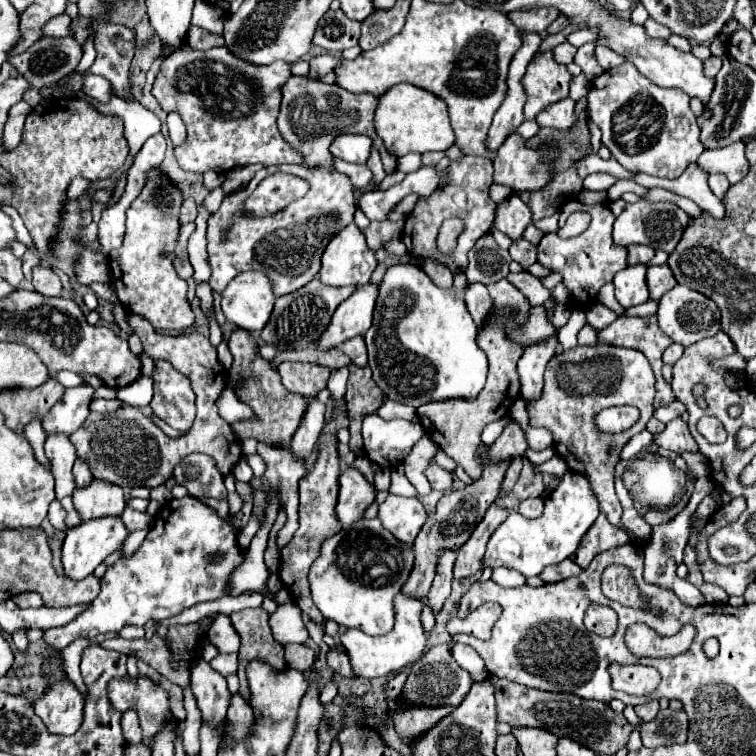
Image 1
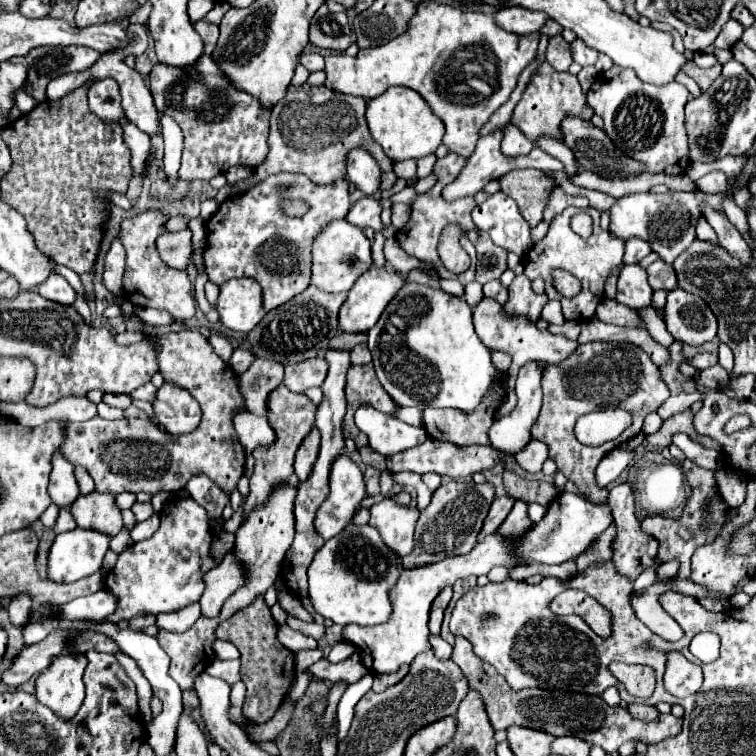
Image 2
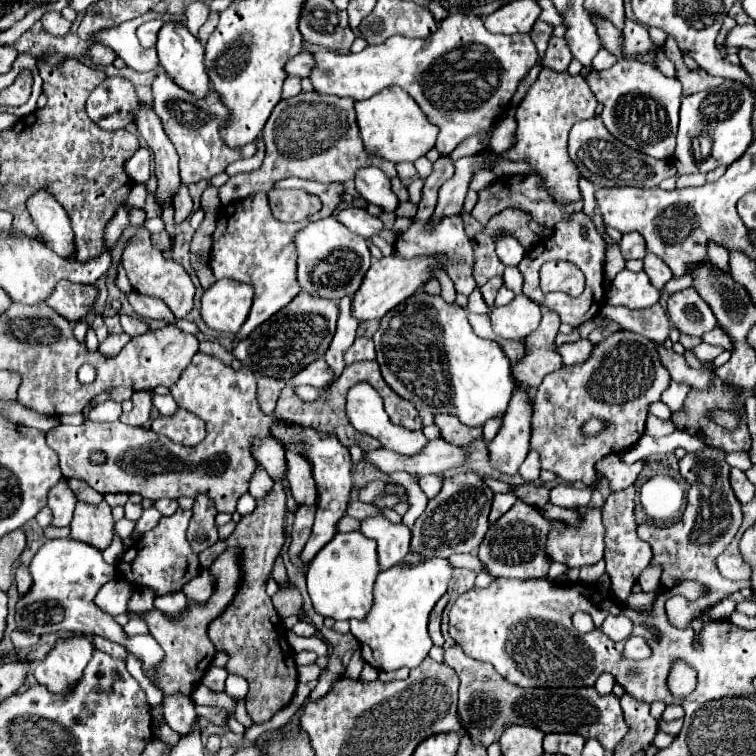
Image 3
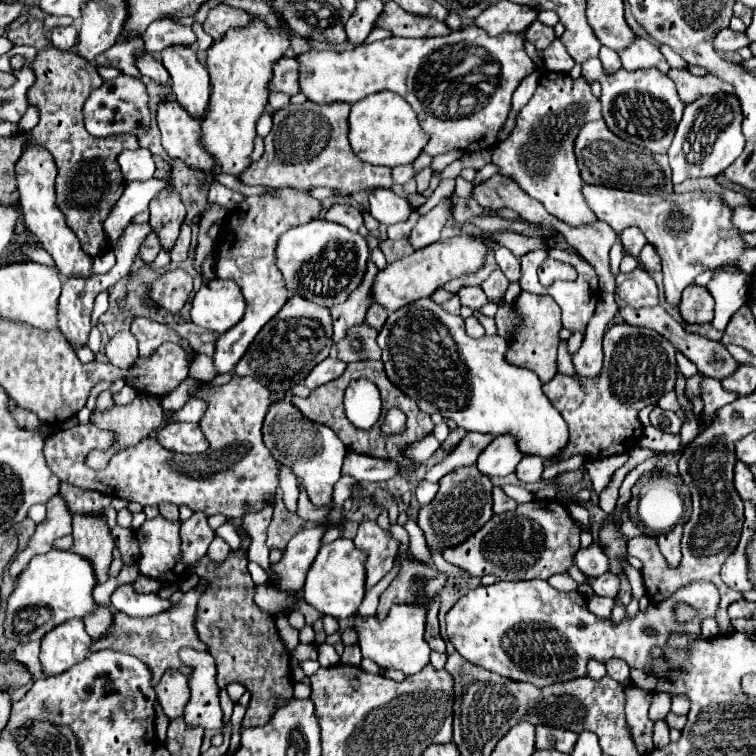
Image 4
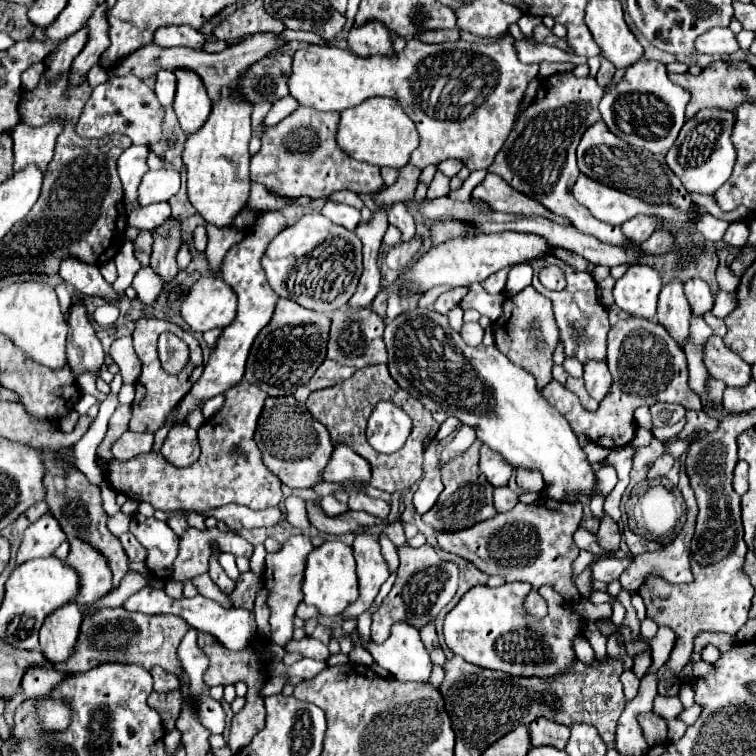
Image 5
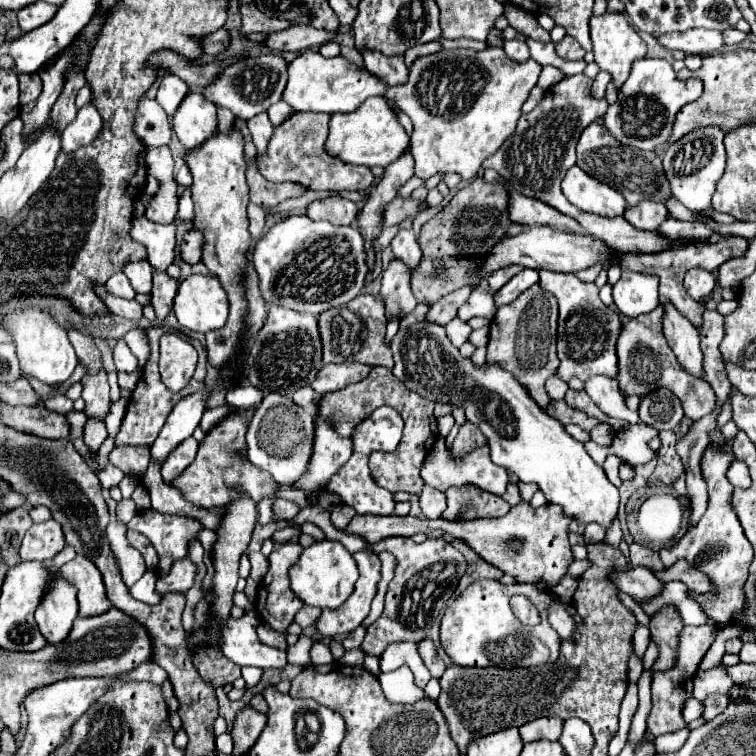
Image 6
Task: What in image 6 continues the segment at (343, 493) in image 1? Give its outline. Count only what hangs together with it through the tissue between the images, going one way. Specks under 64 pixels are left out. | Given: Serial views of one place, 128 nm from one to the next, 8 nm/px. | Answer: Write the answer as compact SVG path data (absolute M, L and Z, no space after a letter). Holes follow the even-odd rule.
M268 394L262 404L256 408L254 418L250 420L246 442L248 442L248 460L270 472L278 484L294 484L308 470L308 460L312 456L314 440L314 416L304 408L296 406L290 398L280 394ZM292 542L274 548L268 558L268 574L260 582L256 608L262 620L268 622L280 634L286 634L288 626L294 622L296 612L304 606L304 602L290 590L288 580L288 568L292 568L292 562L300 558L302 550L304 548L300 544Z

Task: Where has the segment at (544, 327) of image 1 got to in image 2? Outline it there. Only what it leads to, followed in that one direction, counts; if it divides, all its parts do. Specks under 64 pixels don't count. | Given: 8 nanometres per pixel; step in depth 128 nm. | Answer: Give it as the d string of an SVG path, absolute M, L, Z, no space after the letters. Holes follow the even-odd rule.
M484 296L474 306L472 312L474 312L474 328L476 328L478 338L488 348L494 348L494 350L500 350L500 352L506 352L512 356L512 364L510 364L508 378L506 378L506 398L510 398L514 394L514 380L516 380L520 366L524 366L526 362L532 362L532 360L556 364L560 360L566 360L578 346L578 342L568 340L560 334L550 334L546 330L538 330L536 324L532 324L532 320L528 320L528 316L508 316L504 312L504 306L498 304L496 300L488 298L488 296Z

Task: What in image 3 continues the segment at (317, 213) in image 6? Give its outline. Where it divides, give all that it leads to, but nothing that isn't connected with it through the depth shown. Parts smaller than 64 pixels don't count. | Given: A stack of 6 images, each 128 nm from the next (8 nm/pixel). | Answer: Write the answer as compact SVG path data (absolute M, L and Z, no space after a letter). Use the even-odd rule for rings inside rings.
M346 206L342 208L336 218L354 234L360 234L364 238L376 236L382 230L386 230L384 222L378 216L372 216L364 206Z

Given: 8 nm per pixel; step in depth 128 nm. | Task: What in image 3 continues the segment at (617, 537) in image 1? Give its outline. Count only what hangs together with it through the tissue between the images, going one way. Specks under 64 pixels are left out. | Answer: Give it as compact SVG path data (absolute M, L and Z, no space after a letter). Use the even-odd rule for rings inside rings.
M604 560L596 562L596 564L590 564L588 568L580 568L580 578L578 582L580 584L596 584L600 580L600 576L604 574Z

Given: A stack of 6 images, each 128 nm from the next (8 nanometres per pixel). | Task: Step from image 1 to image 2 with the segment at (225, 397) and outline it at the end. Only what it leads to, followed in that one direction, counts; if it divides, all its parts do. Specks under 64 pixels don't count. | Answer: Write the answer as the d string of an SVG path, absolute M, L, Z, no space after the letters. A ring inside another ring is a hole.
M244 408L244 412L236 412L234 428L238 432L240 444L244 446L246 454L250 454L256 446L268 446L276 440L274 430L268 424L266 416L256 416Z

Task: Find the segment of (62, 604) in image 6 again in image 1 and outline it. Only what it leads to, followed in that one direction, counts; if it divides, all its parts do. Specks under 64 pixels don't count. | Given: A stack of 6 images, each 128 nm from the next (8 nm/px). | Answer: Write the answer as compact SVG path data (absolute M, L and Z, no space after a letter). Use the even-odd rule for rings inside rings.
M70 680L52 684L34 704L36 714L52 734L74 734L84 720L84 698Z

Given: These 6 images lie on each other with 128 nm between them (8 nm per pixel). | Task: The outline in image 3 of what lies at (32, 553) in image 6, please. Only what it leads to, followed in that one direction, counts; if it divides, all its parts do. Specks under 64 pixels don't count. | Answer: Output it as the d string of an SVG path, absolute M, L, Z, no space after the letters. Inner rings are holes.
M60 478L60 484L56 484L50 492L48 492L48 506L54 514L52 524L54 526L68 526L74 514L74 506L76 506L76 496L74 492L68 488L68 480ZM20 566L16 570L16 586L18 586L20 596L24 596L24 592L28 592L28 588L32 588L32 576L26 566Z

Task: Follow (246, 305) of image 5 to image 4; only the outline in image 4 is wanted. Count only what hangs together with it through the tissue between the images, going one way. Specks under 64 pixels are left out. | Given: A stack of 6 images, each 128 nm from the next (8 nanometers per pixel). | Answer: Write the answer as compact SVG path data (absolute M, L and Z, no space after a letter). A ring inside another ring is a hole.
M278 188L274 190L274 194L248 196L232 212L228 212L226 220L220 226L220 234L216 238L214 272L218 278L234 280L242 288L248 306L240 324L224 332L216 342L214 366L218 368L218 374L234 370L240 356L244 356L246 348L260 332L260 328L268 320L272 320L290 298L284 278L280 276L280 268L276 268L276 240L286 230L298 224L306 224L312 218L318 218L320 210L322 210L322 202L312 198L308 190Z

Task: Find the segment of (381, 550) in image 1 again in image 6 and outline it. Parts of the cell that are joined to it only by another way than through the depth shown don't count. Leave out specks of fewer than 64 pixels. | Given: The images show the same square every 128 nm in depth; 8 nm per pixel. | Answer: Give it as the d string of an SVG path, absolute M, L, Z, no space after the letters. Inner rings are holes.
M320 540L302 552L300 560L290 570L290 580L294 594L304 604L334 610L342 606L348 600L348 596L354 592L354 584L358 580L358 566L352 554L340 542Z

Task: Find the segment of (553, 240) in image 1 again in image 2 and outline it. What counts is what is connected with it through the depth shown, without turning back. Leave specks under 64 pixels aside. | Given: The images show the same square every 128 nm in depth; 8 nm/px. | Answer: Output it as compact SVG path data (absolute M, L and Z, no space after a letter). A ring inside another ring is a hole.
M566 208L562 214L558 214L550 228L548 228L548 234L544 240L540 240L538 244L532 246L532 250L528 252L526 256L526 262L524 262L524 276L528 276L530 280L534 278L544 278L546 280L546 294L548 298L558 298L560 304L562 304L562 312L564 312L564 318L566 320L588 320L594 316L596 312L596 306L598 302L602 300L602 294L604 294L604 284L606 284L606 278L610 276L610 272L614 268L620 268L622 266L622 256L624 256L624 242L618 240L616 236L612 236L608 230L602 230L600 228L600 212L594 210L594 208L586 208L584 212L588 212L592 218L594 218L594 230L592 230L592 236L590 238L580 238L578 234L572 232L570 228L570 218L580 212L578 208ZM556 268L562 268L566 272L570 272L572 276L576 276L582 284L582 290L572 296L572 298L564 298L560 296L556 290L554 290L554 276L552 276L552 270Z

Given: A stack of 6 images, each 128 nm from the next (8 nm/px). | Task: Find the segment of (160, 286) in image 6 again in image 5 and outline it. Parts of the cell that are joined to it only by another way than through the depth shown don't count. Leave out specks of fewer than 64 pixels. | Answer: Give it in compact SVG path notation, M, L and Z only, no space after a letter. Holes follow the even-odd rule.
M168 218L162 222L154 232L154 248L152 248L152 262L150 266L154 272L158 272L166 282L172 282L172 278L178 274L176 266L176 254L182 244L182 232L180 222L174 218Z

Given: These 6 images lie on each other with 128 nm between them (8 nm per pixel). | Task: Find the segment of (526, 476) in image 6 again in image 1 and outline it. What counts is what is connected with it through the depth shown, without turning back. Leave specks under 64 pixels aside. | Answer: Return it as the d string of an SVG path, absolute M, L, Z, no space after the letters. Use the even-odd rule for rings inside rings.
M392 264L378 284L374 322L364 336L372 378L384 398L414 408L446 398L476 398L476 394L484 388L488 372L488 358L476 344L476 332L478 328L458 290L438 288L416 264Z

